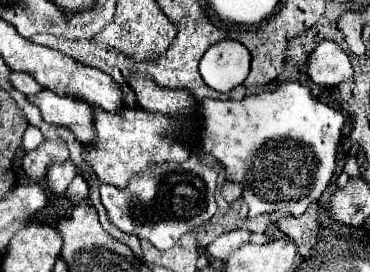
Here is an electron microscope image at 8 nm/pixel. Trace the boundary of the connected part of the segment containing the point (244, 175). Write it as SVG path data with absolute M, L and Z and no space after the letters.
M283 83L275 91L247 95L241 101L203 99L199 113L201 149L223 163L227 181L243 183L249 217L275 211L289 211L299 217L329 185L347 119L317 101L305 85Z

